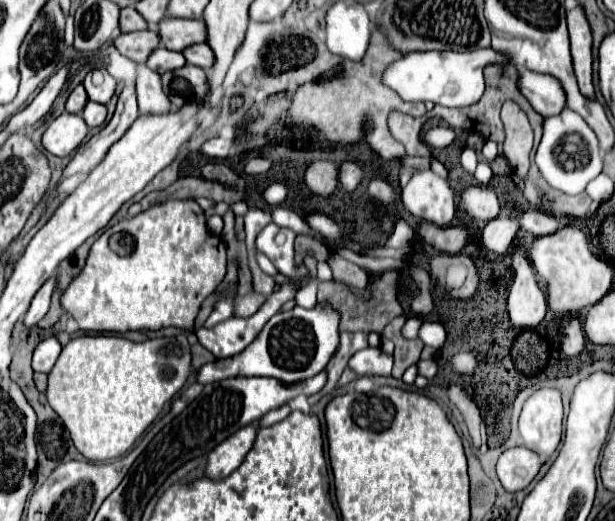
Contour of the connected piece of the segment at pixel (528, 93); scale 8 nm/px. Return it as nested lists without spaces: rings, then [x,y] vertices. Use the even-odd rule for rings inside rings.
[[[523,70],[519,86],[521,86],[521,94],[545,118],[557,116],[561,108],[567,108],[565,90],[561,88],[559,80],[549,74],[537,74],[531,70]]]

